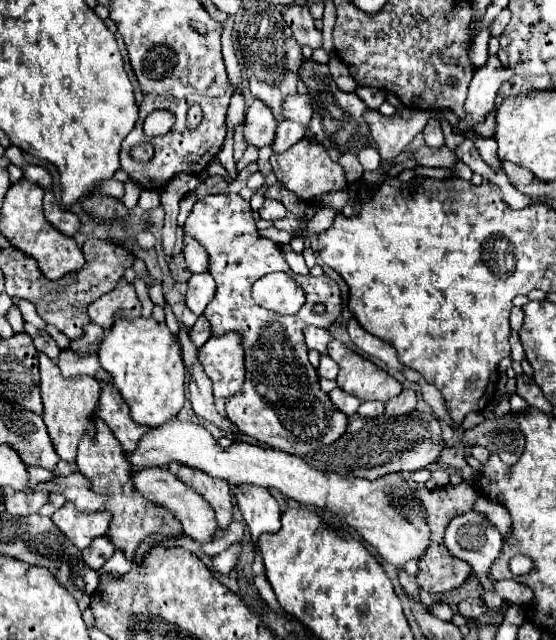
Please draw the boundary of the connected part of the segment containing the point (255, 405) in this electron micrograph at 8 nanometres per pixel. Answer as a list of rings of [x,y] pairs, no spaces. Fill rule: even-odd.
[[[217,194],[197,200],[183,230],[205,246],[209,254],[209,274],[217,282],[215,298],[205,308],[213,336],[239,332],[243,338],[247,374],[241,392],[225,400],[229,420],[257,442],[295,456],[305,456],[333,444],[345,432],[347,416],[339,412],[319,388],[317,370],[307,360],[303,328],[309,324],[329,328],[341,316],[339,286],[329,276],[297,276],[295,280],[305,288],[307,298],[303,308],[293,316],[269,312],[255,304],[251,298],[253,282],[269,272],[289,272],[291,268],[279,246],[257,234],[251,206],[239,194]],[[317,302],[323,302],[327,308],[321,316],[313,314]]]

